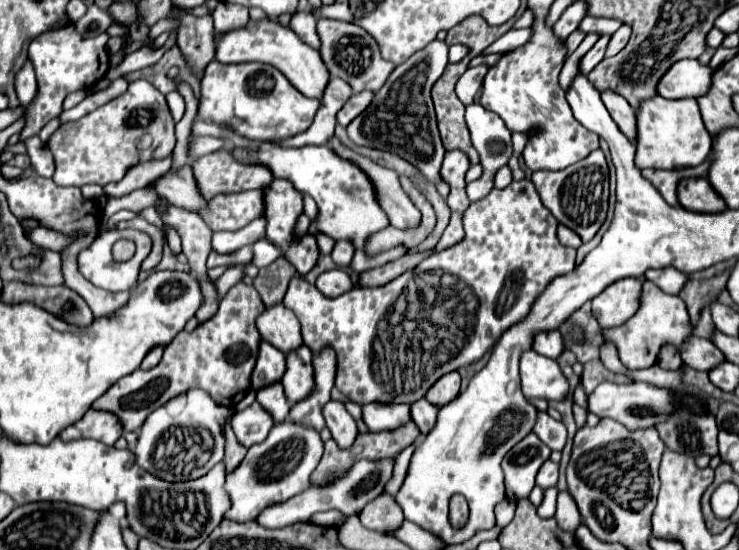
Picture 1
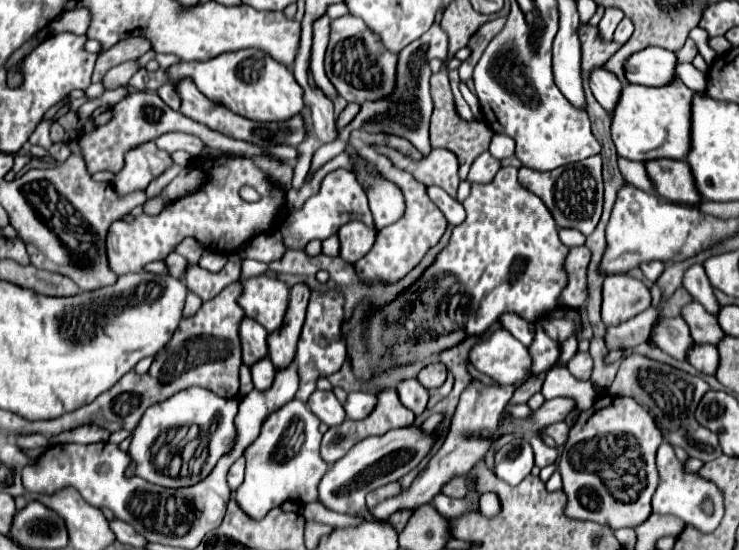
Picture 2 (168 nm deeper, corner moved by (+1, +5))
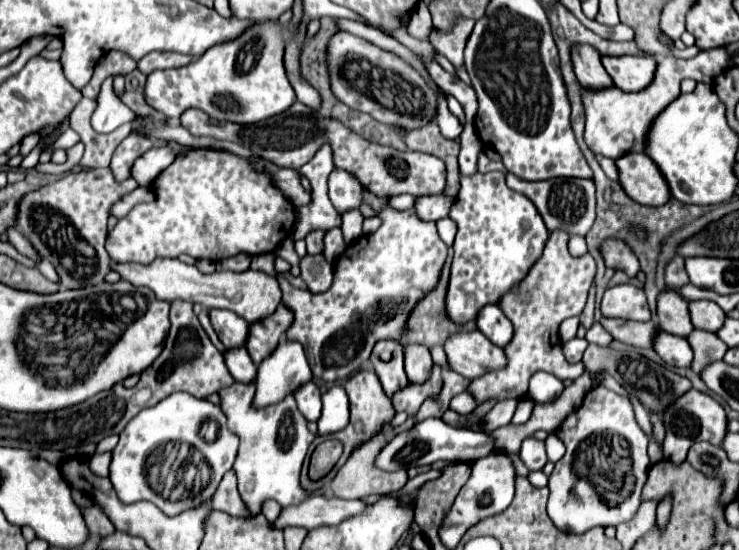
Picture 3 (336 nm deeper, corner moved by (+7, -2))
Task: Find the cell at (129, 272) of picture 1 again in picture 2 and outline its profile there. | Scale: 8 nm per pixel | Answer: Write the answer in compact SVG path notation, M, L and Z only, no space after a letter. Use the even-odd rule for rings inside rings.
M196 157L192 163L206 167L206 171L214 171L214 183L206 183L202 191L194 195L186 195L186 199L176 199L168 209L158 215L138 215L134 223L114 221L108 229L106 237L106 255L108 267L116 275L144 271L146 263L164 259L178 241L184 237L196 237L204 247L220 251L224 255L236 253L246 241L254 235L268 231L276 225L284 191L274 187L262 171L250 163L250 159L234 157L234 159L202 159ZM244 185L254 187L262 197L256 203L248 203L240 197L240 189Z

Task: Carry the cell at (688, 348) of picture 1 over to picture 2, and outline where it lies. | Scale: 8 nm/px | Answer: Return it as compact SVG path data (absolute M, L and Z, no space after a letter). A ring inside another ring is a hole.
M674 317L674 319L664 319L658 327L656 327L656 335L654 335L654 343L668 355L672 355L674 359L686 361L688 351L694 345L694 339L690 335L690 327L686 325L686 321L682 317Z

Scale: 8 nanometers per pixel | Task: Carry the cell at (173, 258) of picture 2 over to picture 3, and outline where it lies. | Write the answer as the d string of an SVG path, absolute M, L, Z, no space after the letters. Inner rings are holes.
M156 258L156 262L150 264L118 264L110 262L110 270L118 272L122 280L134 284L134 286L146 286L150 288L156 298L172 302L172 300L188 300L188 302L198 302L206 310L210 308L224 308L236 312L240 318L244 318L248 324L264 320L268 314L272 314L280 300L282 292L278 286L278 280L274 276L268 276L264 272L256 270L244 270L244 272L212 272L212 274L202 274L196 266L188 266L176 258Z

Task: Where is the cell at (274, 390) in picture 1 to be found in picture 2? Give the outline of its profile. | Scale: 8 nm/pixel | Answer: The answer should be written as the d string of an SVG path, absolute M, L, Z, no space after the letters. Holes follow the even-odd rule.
M270 359L258 361L250 371L252 371L254 387L256 387L258 391L266 391L266 389L272 387L274 377L276 377L276 369L274 369L274 365L270 363Z

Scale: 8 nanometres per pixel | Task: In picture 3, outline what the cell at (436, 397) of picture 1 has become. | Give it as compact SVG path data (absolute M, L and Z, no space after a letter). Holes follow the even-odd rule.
M406 344L404 346L404 370L410 382L424 382L430 374L432 358L424 344Z

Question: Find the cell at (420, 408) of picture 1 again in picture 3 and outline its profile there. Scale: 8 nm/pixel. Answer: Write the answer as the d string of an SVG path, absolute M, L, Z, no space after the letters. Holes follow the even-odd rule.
M380 340L372 350L370 362L388 396L392 396L396 390L408 386L408 378L404 372L404 352L402 352L400 342Z

